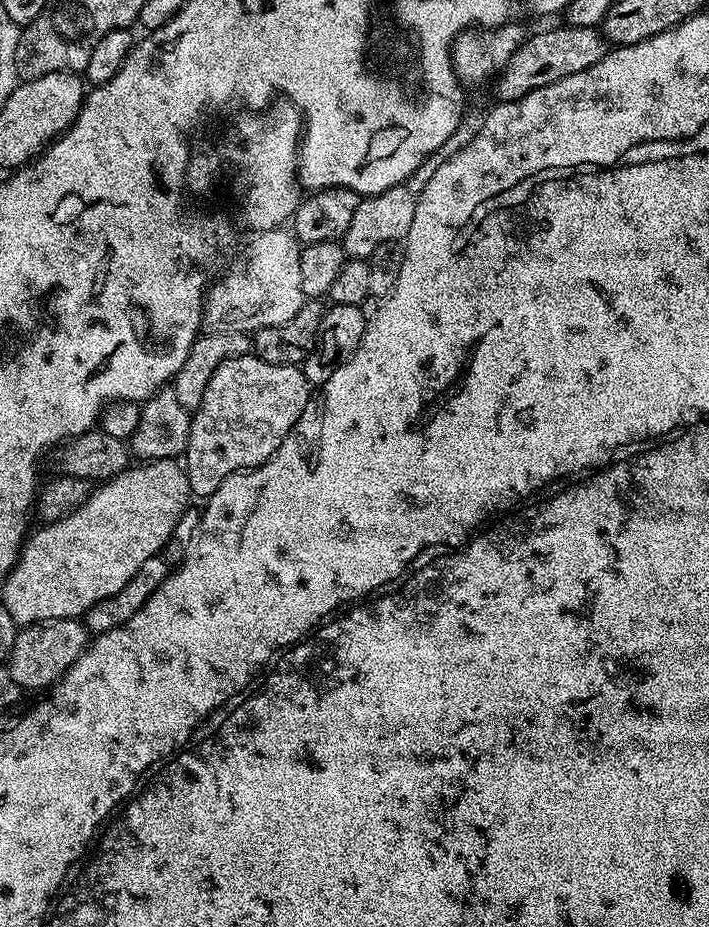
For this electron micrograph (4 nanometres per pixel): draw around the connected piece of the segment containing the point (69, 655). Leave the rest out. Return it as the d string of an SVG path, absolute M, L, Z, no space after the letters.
M79 619L44 620L40 624L29 624L17 631L14 650L8 655L6 667L21 690L48 690L64 677L64 673L86 651L89 644L89 633Z

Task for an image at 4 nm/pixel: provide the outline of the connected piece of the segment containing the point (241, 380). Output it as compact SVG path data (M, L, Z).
M254 354L222 362L210 374L206 394L192 412L186 453L192 496L210 497L230 474L264 464L282 446L309 399L310 385L303 367L266 362Z

